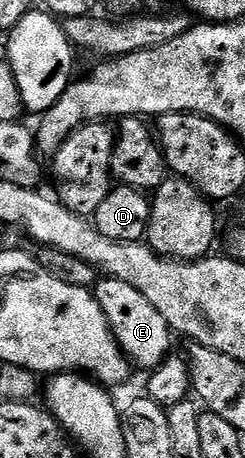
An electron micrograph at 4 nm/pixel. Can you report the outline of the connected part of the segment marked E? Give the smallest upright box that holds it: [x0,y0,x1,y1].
[95,276,175,371]

